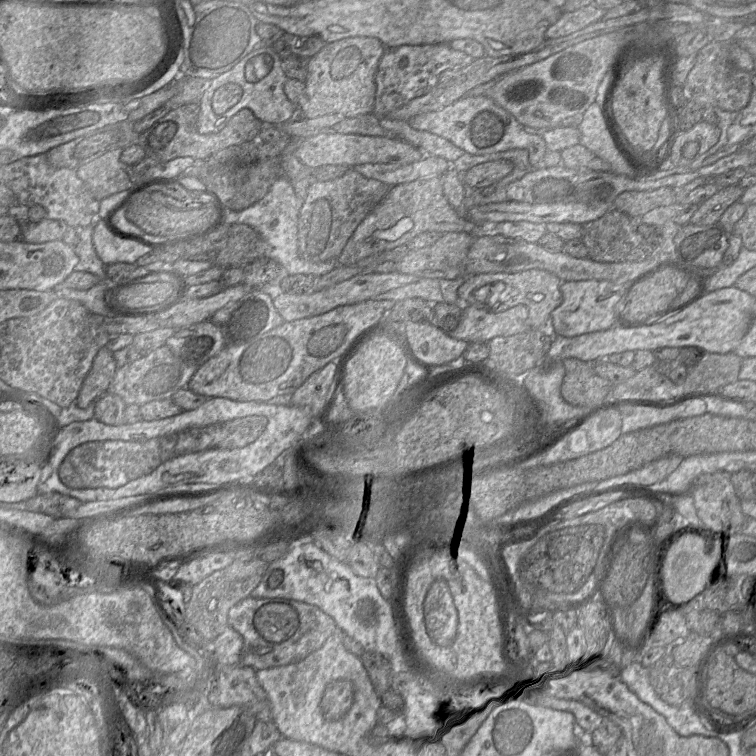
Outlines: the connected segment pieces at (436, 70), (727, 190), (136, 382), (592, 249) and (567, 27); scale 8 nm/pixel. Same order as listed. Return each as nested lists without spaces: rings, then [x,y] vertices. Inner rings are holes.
[[[449,43],[402,45],[386,48],[375,76],[376,98],[373,113],[379,118],[388,117],[395,109],[414,98],[427,94],[434,88],[440,75],[450,69],[461,69],[475,59],[462,51],[453,49]]]
[[[739,184],[720,188],[715,195],[699,206],[690,223],[695,225],[719,223],[724,212],[729,206],[740,200],[744,191],[745,189]]]
[[[164,345],[154,349],[147,356],[118,368],[111,383],[111,393],[120,396],[127,405],[139,406],[154,400],[172,398],[179,389],[189,387],[199,367],[185,363],[167,345]]]
[[[614,207],[597,220],[582,225],[583,243],[597,262],[621,262],[645,239],[630,223],[630,217]]]
[[[595,3],[573,12],[563,13],[559,20],[546,31],[546,39],[564,37],[601,20],[607,10]]]

